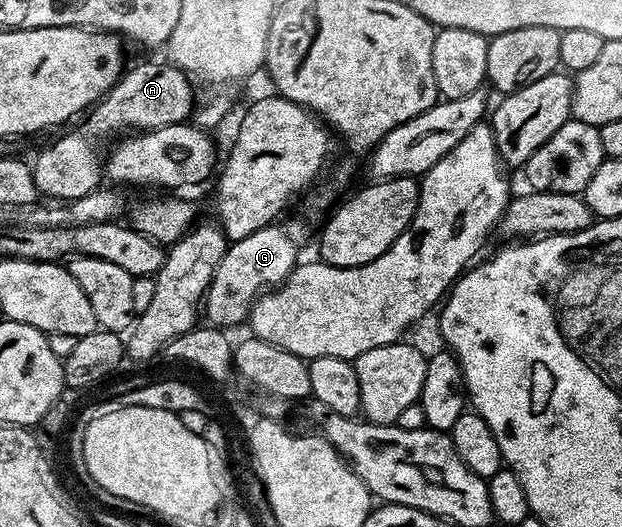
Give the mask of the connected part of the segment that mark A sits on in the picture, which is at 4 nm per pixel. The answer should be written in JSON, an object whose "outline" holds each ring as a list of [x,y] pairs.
{"outline":[[[144,61],[141,65],[136,65],[131,69],[132,66],[121,76],[116,85],[105,93],[102,100],[96,102],[91,109],[87,110],[86,116],[79,122],[81,125],[77,129],[72,129],[69,133],[62,134],[57,141],[50,142],[37,155],[36,161],[33,160],[31,162],[34,183],[44,197],[46,195],[52,197],[48,199],[67,203],[69,201],[76,201],[82,195],[86,195],[90,191],[97,189],[102,181],[102,153],[99,153],[99,149],[107,137],[113,136],[112,138],[115,138],[125,131],[147,131],[149,129],[161,129],[167,125],[179,125],[187,122],[193,116],[193,82],[190,80],[189,75],[182,69],[171,63],[155,65],[152,61]]]}

